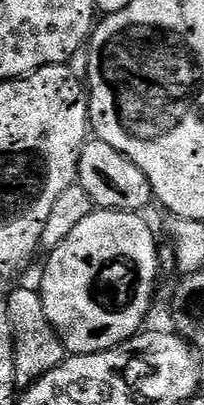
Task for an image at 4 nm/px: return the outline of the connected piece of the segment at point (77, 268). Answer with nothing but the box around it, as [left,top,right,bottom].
[37,208,160,357]

